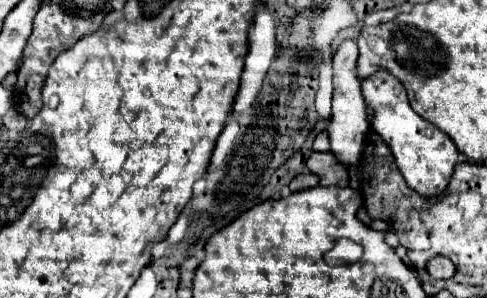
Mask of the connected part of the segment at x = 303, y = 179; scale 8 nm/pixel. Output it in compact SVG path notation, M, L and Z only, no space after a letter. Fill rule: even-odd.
M311 172L297 176L297 178L289 184L291 192L299 192L299 190L305 190L305 188L315 188L315 186L319 186L319 180L317 180L317 176L313 176Z

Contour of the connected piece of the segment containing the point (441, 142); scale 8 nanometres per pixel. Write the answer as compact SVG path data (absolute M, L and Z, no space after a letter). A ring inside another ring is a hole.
M375 72L371 78L361 82L361 90L367 106L373 110L373 128L389 144L407 184L425 198L439 196L447 188L453 168L457 164L459 152L453 140L449 140L445 132L413 112L407 100L407 92L395 76L387 72Z

